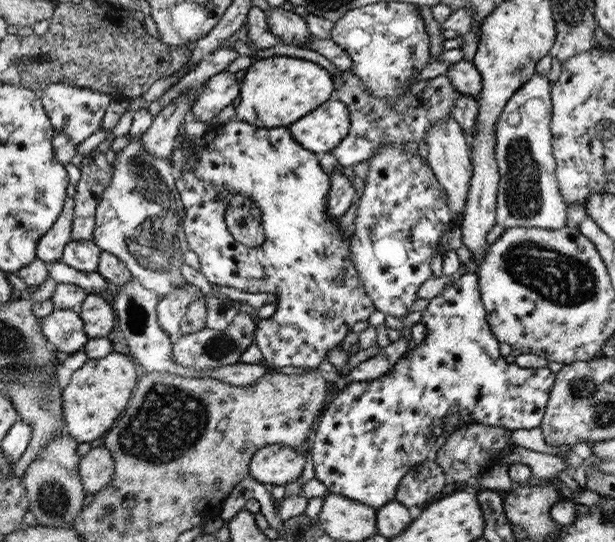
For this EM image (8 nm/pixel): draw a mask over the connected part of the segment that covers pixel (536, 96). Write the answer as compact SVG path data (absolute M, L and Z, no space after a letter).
M535 73L503 107L497 120L495 159L501 176L496 200L496 224L504 229L567 226L568 204L561 198L552 154L552 85L548 76Z

